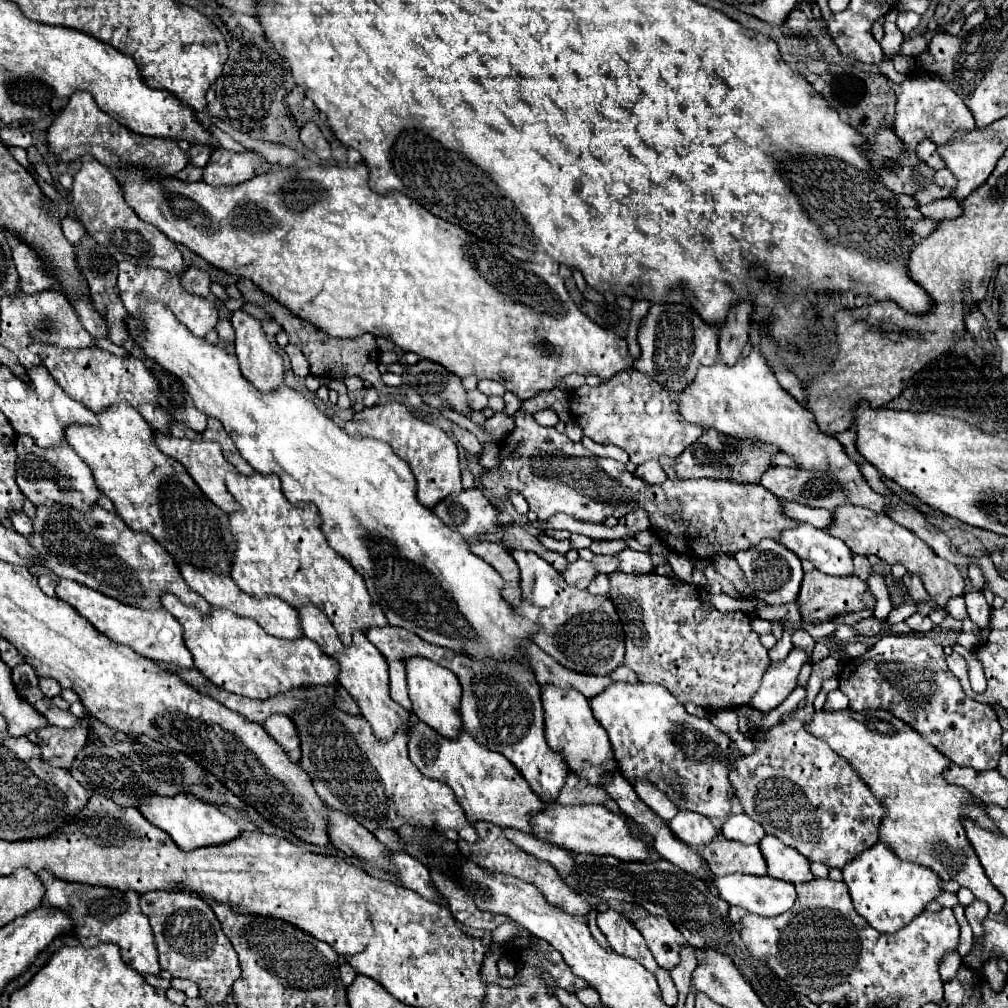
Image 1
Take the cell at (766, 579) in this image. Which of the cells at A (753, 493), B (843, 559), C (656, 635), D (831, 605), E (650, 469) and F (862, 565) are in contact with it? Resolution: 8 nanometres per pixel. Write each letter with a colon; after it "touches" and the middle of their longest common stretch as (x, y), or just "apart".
A: touches (756, 545)
B: touches (790, 550)
C: apart
D: touches (800, 587)
E: apart
F: apart

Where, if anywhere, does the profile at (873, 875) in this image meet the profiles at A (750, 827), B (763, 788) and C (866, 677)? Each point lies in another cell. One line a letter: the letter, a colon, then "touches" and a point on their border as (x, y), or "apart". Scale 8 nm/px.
A: apart
B: touches (861, 853)
C: apart

